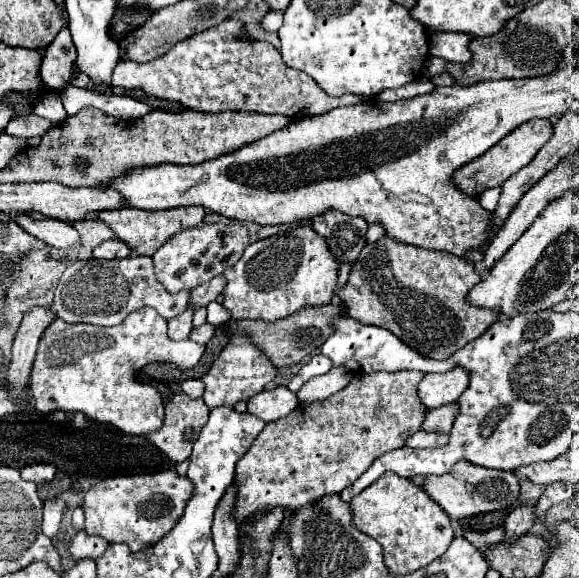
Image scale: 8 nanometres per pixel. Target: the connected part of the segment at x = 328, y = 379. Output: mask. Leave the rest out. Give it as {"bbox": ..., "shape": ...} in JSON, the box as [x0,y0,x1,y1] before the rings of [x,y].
{"bbox":[296,367,354,405],"shape":[[[332,367],[328,373],[320,375],[320,377],[312,377],[310,381],[306,381],[302,385],[302,389],[296,393],[298,401],[302,405],[310,405],[314,401],[322,401],[334,393],[338,393],[340,389],[344,389],[346,383],[350,383],[354,375],[342,367]]]}

